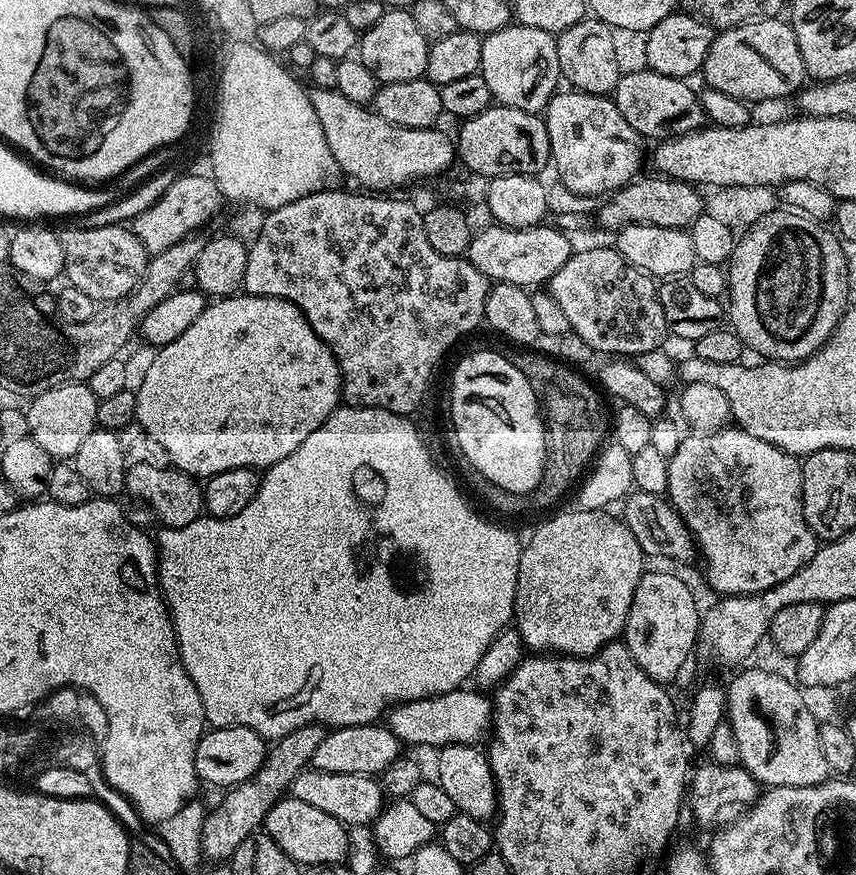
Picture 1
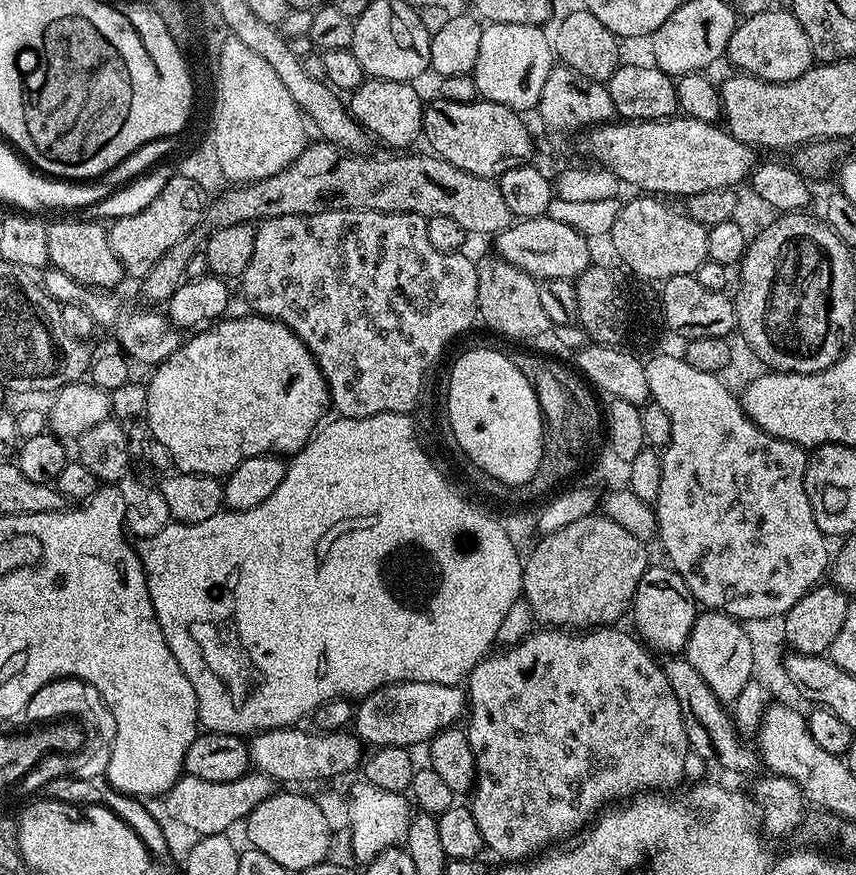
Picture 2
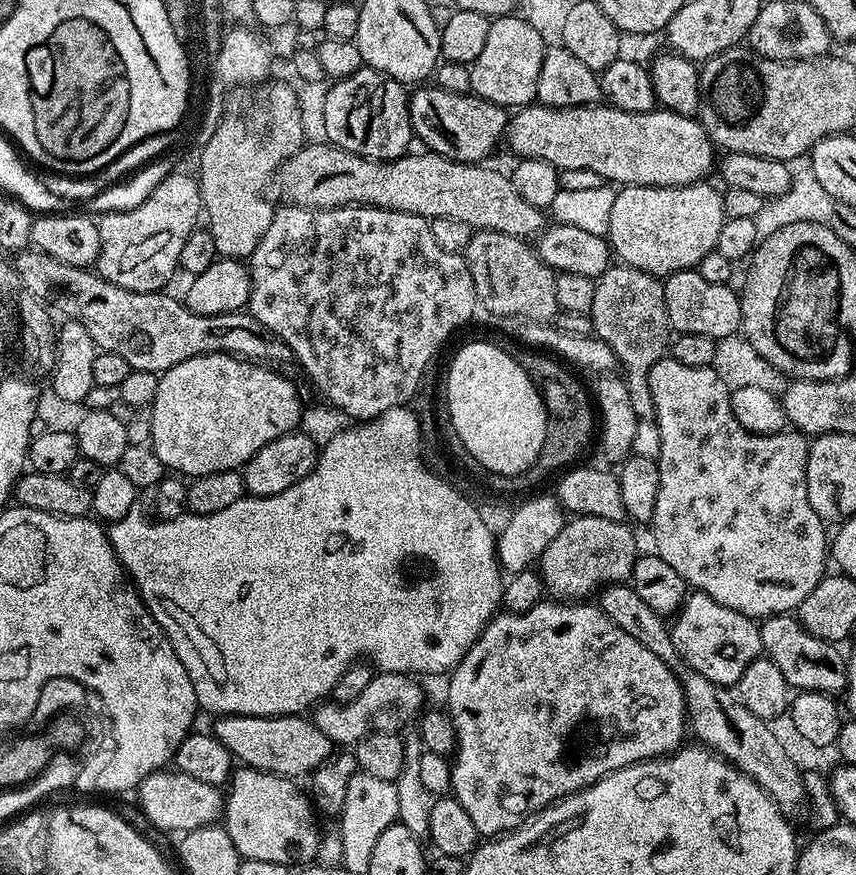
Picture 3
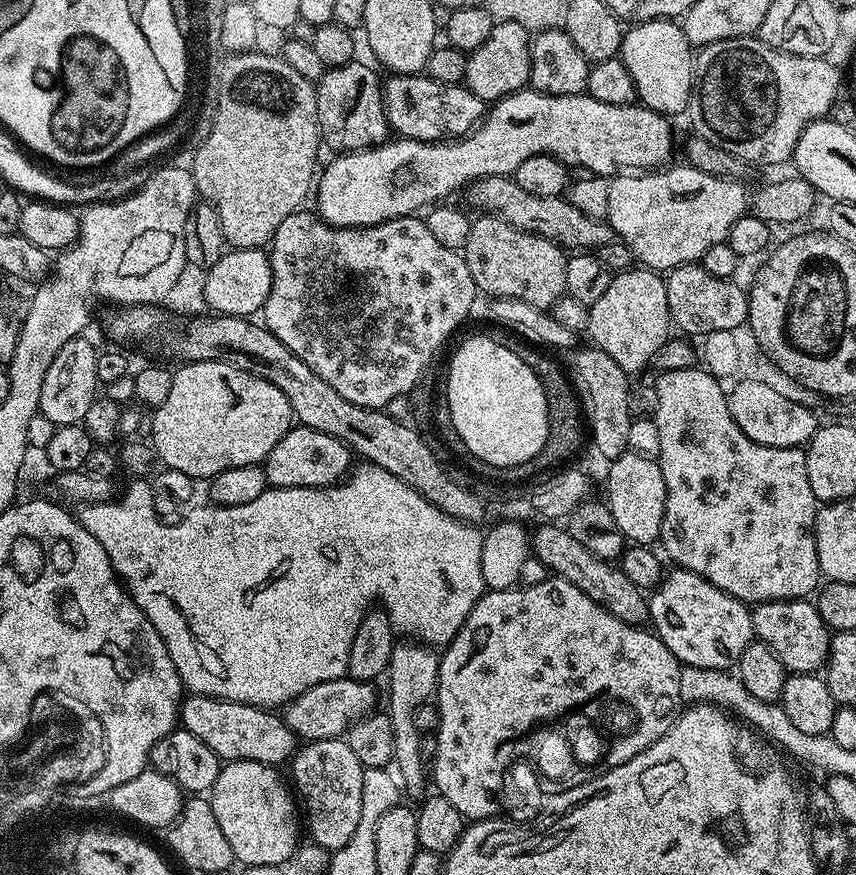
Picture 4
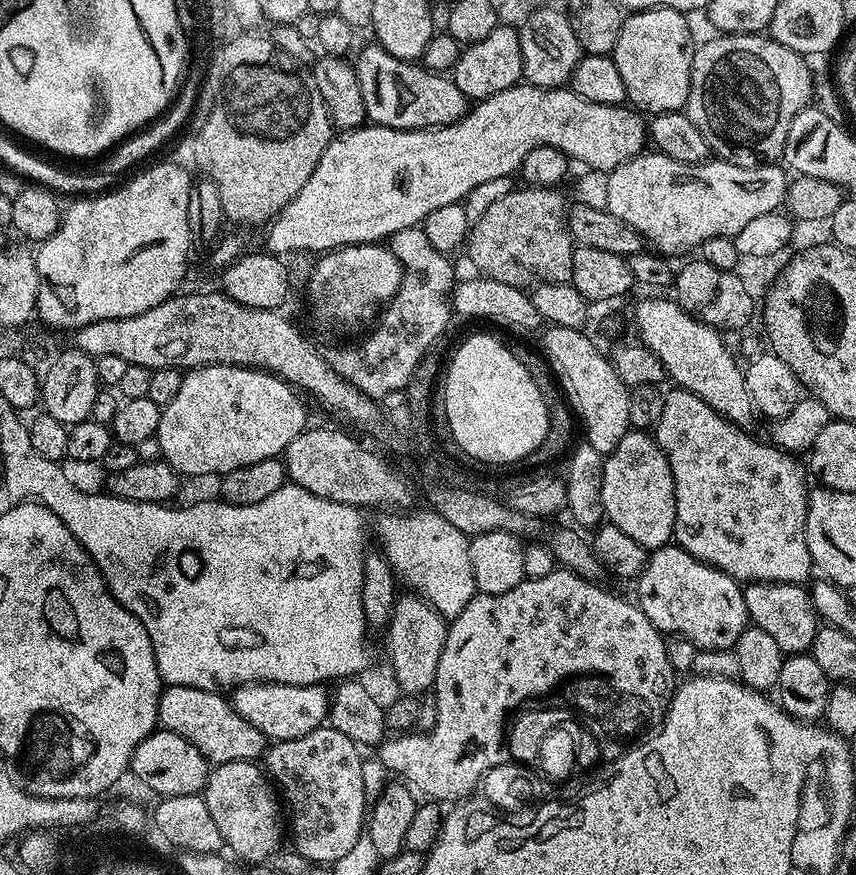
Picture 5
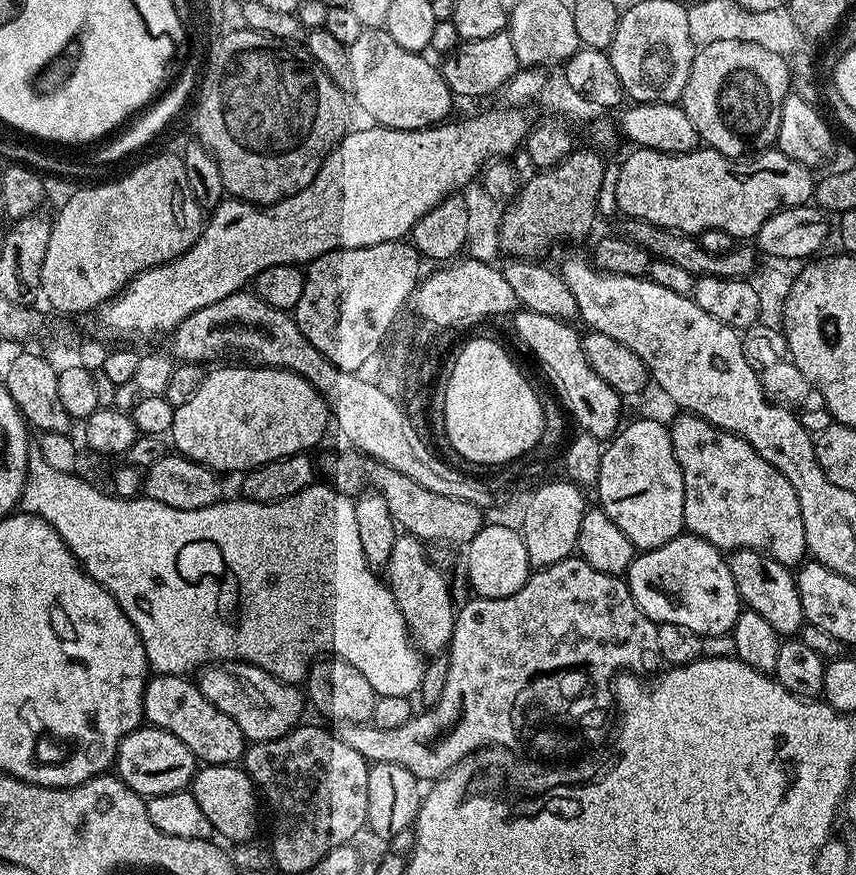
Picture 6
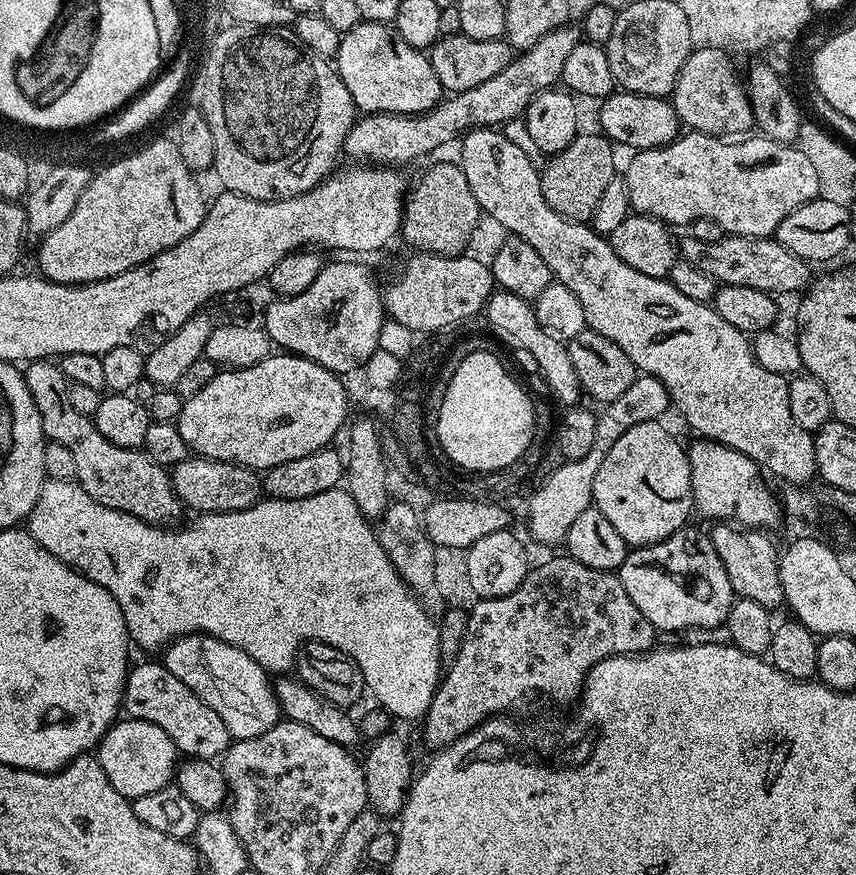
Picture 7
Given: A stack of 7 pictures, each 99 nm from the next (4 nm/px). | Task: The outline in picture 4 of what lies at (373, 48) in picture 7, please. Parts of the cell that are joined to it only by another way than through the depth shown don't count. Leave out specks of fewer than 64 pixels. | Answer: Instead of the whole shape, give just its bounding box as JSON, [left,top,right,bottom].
[383,74,486,142]

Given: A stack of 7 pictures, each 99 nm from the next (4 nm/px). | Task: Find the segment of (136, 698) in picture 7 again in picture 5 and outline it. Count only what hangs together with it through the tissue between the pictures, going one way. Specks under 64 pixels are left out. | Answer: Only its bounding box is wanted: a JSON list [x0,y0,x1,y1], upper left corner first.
[158,685,266,766]

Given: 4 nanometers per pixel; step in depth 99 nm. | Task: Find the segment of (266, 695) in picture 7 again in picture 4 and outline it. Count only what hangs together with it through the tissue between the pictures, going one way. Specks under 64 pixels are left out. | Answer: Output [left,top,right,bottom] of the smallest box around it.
[282,678,377,742]

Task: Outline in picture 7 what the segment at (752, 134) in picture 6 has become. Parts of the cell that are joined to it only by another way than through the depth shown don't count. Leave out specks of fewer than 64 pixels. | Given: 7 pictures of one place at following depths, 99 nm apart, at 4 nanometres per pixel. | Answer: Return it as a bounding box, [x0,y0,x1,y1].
[670,47,754,138]

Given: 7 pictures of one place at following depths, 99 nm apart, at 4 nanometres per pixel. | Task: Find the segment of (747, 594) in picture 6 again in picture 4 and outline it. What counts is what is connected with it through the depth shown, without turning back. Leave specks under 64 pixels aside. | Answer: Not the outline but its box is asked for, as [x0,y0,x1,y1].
[751,599,830,673]

